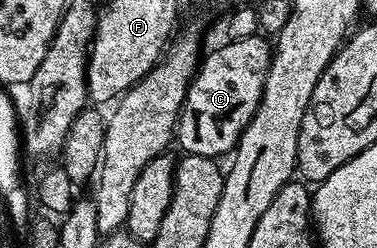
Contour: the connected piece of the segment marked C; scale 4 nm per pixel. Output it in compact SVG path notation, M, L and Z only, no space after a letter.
M264 36L248 37L238 41L226 40L209 58L202 60L199 70L189 85L189 93L185 97L185 106L177 119L175 130L176 144L185 148L184 152L191 157L212 157L221 159L221 156L232 154L241 141L245 128L251 123L257 108L261 103L263 87L267 79L269 64L273 58L270 42L265 42Z

